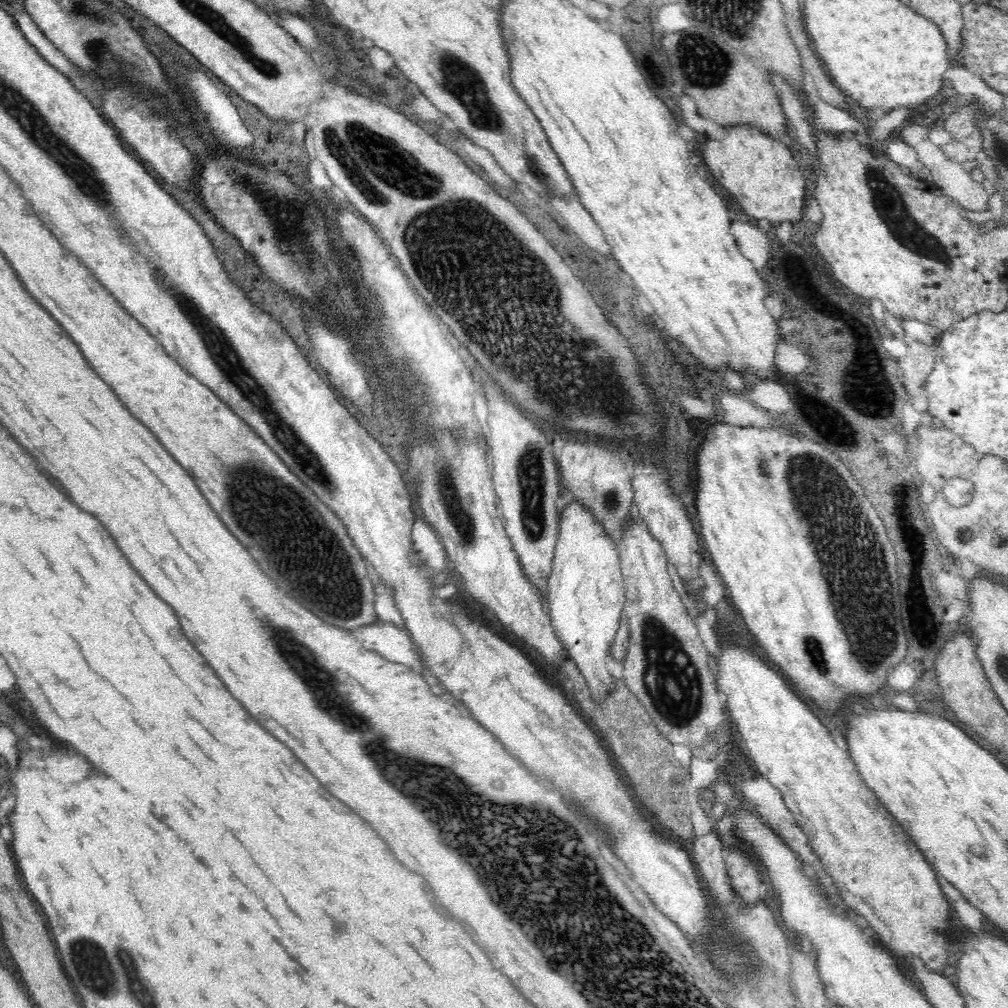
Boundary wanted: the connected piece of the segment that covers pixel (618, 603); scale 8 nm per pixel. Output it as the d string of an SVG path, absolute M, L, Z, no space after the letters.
M573 500L560 513L559 532L554 549L553 563L547 582L547 601L550 609L552 628L563 648L576 662L580 673L586 679L586 685L594 696L594 701L603 701L613 691L615 677L609 671L606 659L614 642L619 623L624 617L625 585L617 544L605 533L599 520L589 513L584 505Z

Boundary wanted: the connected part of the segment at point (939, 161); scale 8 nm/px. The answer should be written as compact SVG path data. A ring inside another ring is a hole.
M912 124L912 126L904 128L904 130L901 128L899 133L900 139L906 141L909 146L912 146L912 148L917 151L918 160L930 170L932 183L942 191L942 194L955 200L960 206L965 208L966 211L982 212L982 210L988 208L988 194L982 186L982 183L974 181L970 176L970 172L963 169L961 164L950 160L942 153L940 146L934 146L930 139L928 139L926 127Z

